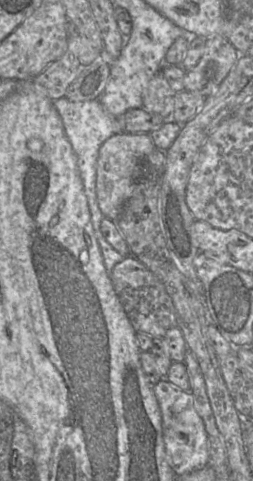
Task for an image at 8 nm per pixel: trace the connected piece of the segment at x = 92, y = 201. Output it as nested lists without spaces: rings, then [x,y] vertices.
[[[63,97],[54,100],[53,104],[62,119],[65,134],[76,155],[77,165],[83,182],[84,193],[88,201],[95,236],[100,246],[105,268],[107,272],[110,274],[113,267],[117,263],[122,261],[125,258],[125,256],[121,255],[114,248],[112,248],[112,246],[106,242],[100,231],[100,225],[102,219],[104,218],[104,215],[102,214],[97,203],[96,195],[97,159],[101,145],[108,138],[118,133],[124,133],[123,121],[120,116],[115,116],[109,113],[104,108],[104,106],[99,102],[98,99],[85,102],[73,102]]]

